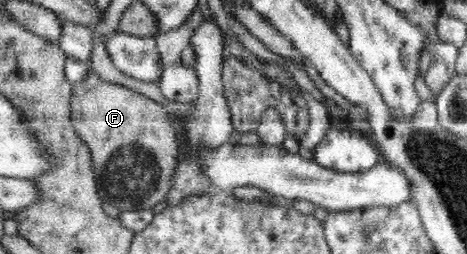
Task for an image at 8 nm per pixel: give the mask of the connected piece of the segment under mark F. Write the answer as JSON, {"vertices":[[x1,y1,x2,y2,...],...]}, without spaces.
{"vertices":[[89,65,89,73,81,79,81,82,74,84,72,87,71,95,71,122,73,122,73,128,77,133,77,136,89,147,92,156,92,167,94,177,96,178,98,198,103,202,111,203,111,206,117,208,120,211,133,211,133,209,145,210,153,209,155,205,163,202,167,199,168,189,171,188,171,179,175,175,175,167,177,167,177,157,179,157,178,146,178,133,173,126,173,120,169,120,169,114,167,110,163,108,163,105,149,99,149,97,133,91,118,83,109,83,103,81,97,76,93,75,92,69]]}

